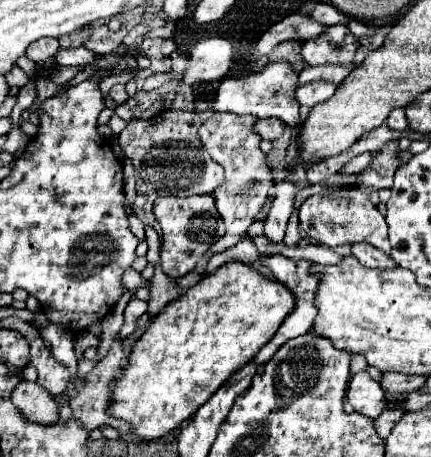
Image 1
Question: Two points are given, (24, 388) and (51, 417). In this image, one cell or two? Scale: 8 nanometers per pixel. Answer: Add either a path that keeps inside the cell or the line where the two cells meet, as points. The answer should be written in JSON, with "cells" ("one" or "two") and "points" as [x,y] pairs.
{"cells":"one","points":[[30,405]]}

